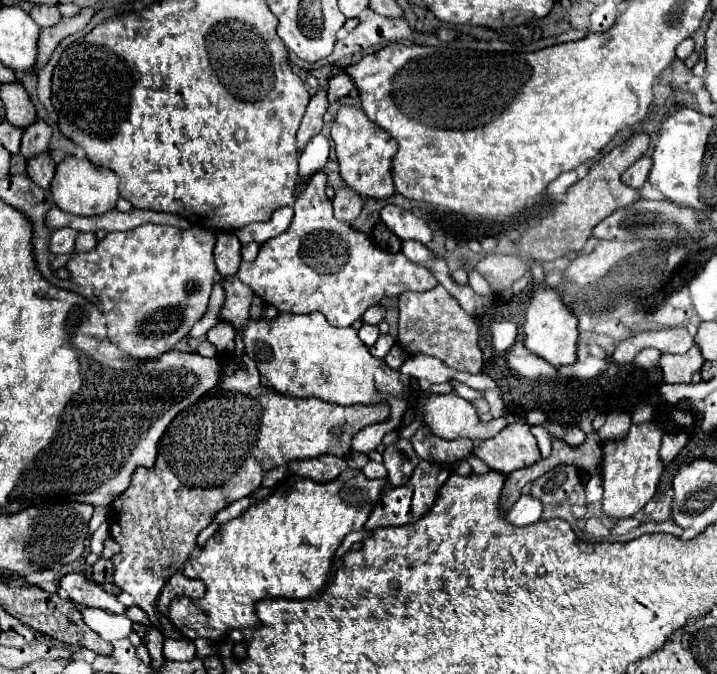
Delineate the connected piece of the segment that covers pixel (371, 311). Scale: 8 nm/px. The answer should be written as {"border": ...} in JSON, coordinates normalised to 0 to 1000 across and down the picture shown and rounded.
{"border":[[[531,451],[512,457],[512,463],[506,466],[506,478],[512,481],[529,481],[534,472],[537,472],[537,457]]]}

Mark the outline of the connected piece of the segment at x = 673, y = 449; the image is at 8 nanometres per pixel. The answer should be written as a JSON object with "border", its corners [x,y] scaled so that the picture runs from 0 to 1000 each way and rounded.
{"border":[[[927,641],[922,657],[925,685],[936,685],[950,671],[950,665],[955,665],[958,656],[961,647],[955,641]]]}

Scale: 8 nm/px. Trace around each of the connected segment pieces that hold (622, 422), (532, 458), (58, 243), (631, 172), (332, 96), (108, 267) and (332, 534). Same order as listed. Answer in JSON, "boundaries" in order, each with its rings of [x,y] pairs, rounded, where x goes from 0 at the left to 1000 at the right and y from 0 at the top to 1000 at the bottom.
{"boundaries":[[[[852,611],[847,614],[844,632],[835,638],[835,650],[838,653],[866,650],[877,638],[877,632],[880,632],[880,617],[874,611]]],[[[732,623],[702,635],[690,650],[674,653],[668,662],[662,662],[660,674],[671,677],[685,697],[699,703],[735,694],[755,680],[749,650],[741,644]]],[[[82,338],[71,350],[71,365],[68,371],[74,377],[99,377],[105,374],[105,356],[107,356],[107,341],[105,338]]],[[[894,231],[886,243],[880,243],[872,258],[866,261],[866,267],[880,276],[880,279],[894,279],[897,270],[902,267],[902,258],[905,258],[905,249],[908,249],[908,234],[905,231]]],[[[484,110],[464,116],[464,122],[459,125],[459,151],[470,151],[473,145],[484,142],[490,134],[492,134],[492,119]]],[[[199,332],[174,344],[152,344],[132,371],[119,377],[105,377],[93,398],[99,401],[99,415],[113,424],[127,424],[132,439],[144,451],[144,466],[149,472],[152,504],[185,531],[219,531],[238,519],[252,501],[258,501],[269,481],[289,460],[289,445],[300,421],[300,389],[297,389],[300,347],[294,341],[269,335],[252,341],[227,332]]],[[[490,694],[476,700],[476,706],[470,712],[462,712],[459,718],[442,718],[437,712],[411,709],[406,718],[389,721],[375,739],[350,748],[336,766],[305,780],[305,786],[280,813],[278,828],[258,834],[255,852],[264,855],[269,843],[272,855],[286,864],[289,878],[278,890],[247,884],[236,899],[236,920],[264,950],[289,947],[303,953],[303,947],[311,947],[325,932],[361,929],[361,917],[356,914],[356,896],[367,887],[423,890],[442,884],[456,861],[467,816],[473,813],[478,798],[495,786],[495,774],[501,774],[501,786],[509,780],[520,751],[529,742],[529,730],[534,721],[537,712],[515,712],[509,709],[509,703],[503,703],[503,697]]]]}

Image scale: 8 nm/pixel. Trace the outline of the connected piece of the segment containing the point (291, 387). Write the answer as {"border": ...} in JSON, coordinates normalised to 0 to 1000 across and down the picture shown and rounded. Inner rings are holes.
{"border":[[[331,409],[311,415],[314,451],[308,472],[319,475],[328,490],[339,484],[342,522],[358,537],[364,558],[370,558],[381,579],[411,591],[448,591],[453,596],[490,602],[490,599],[534,599],[543,585],[565,591],[565,570],[556,552],[537,543],[534,534],[517,528],[515,516],[501,504],[498,490],[462,484],[448,463],[414,469],[389,466],[381,478],[347,475],[347,451],[353,433]]]}

